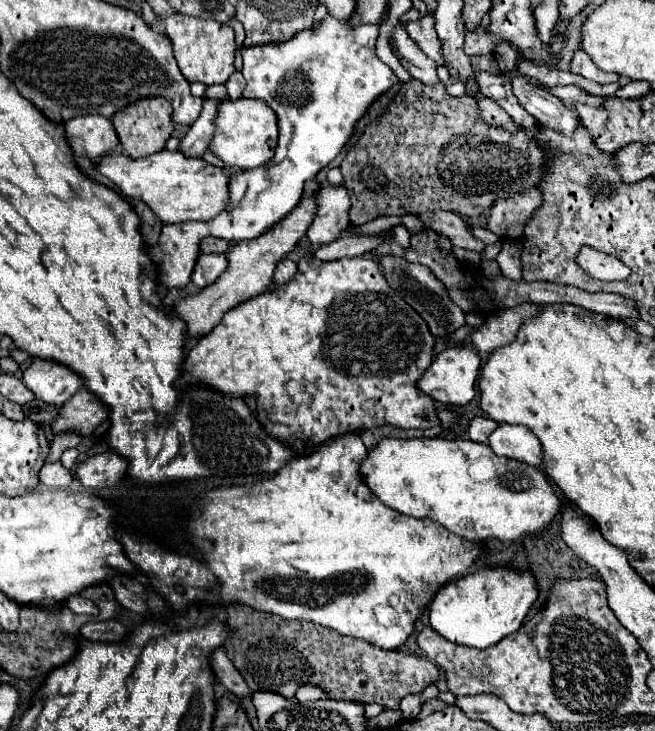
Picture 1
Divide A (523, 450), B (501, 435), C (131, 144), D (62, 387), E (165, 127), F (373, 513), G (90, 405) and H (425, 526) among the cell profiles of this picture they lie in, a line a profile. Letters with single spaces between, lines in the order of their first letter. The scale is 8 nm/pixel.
A B
C E
D
F H
G

